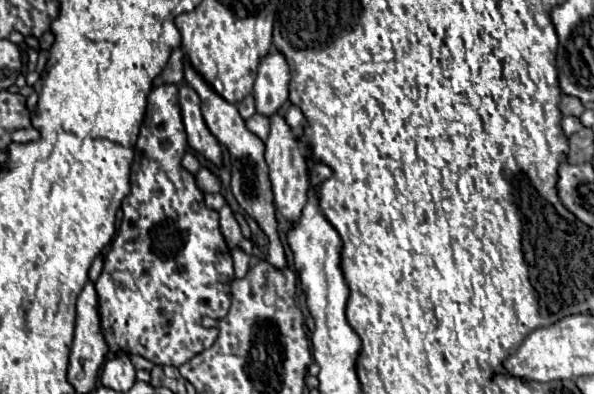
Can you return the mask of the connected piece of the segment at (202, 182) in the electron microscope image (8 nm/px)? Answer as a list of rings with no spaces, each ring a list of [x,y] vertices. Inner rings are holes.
[[[207,167],[199,169],[199,173],[195,175],[195,181],[197,181],[197,187],[203,193],[217,193],[217,191],[221,191],[221,181]]]

